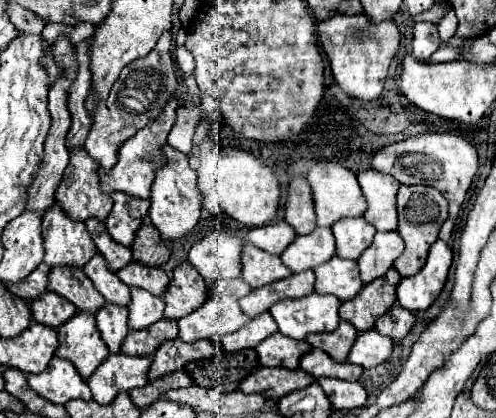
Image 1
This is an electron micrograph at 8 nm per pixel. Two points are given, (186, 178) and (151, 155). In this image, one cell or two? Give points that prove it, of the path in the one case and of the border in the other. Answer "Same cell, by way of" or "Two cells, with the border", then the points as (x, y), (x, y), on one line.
Two cells, with the border (149, 200), (156, 171), (165, 165), (166, 156), (162, 151), (163, 146), (168, 144)

